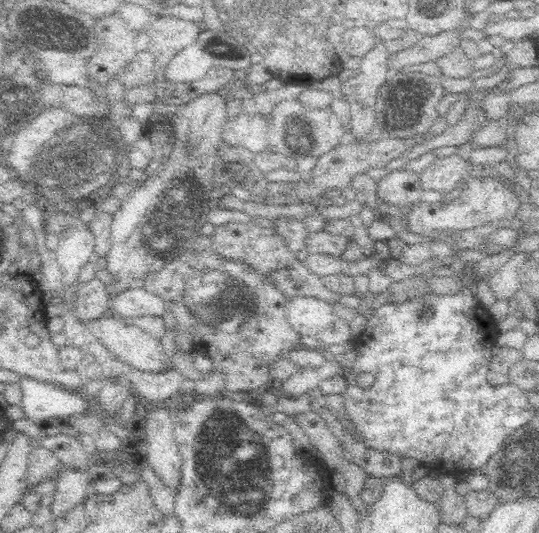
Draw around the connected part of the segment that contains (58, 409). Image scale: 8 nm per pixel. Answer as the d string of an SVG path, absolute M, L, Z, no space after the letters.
M24 376L20 377L18 383L22 388L21 406L25 410L24 418L34 423L50 418L70 418L74 413L82 413L92 407L92 403L78 393L70 393L50 383L40 383Z

